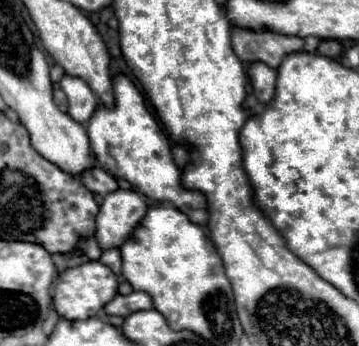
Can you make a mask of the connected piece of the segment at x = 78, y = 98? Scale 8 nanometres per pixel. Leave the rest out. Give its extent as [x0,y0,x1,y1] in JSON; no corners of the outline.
[59,73,97,123]

